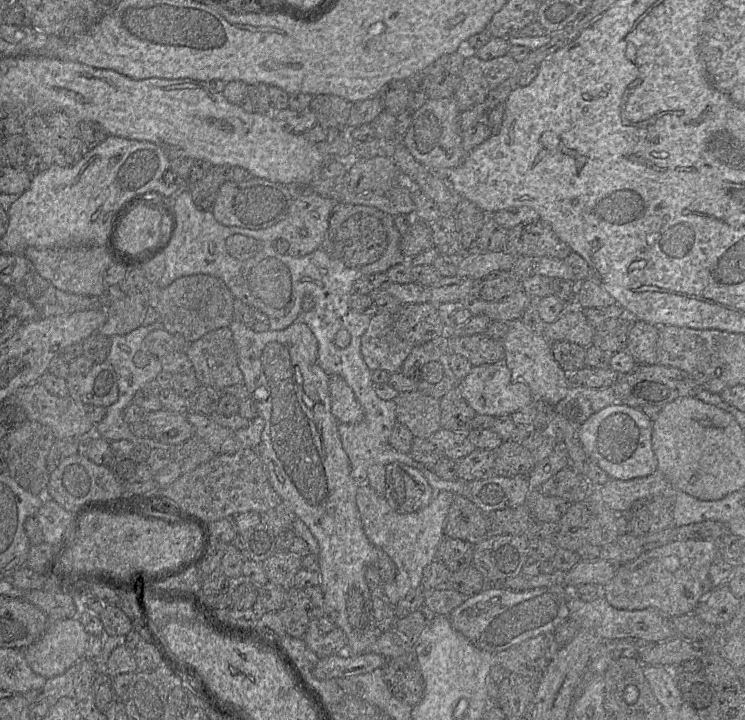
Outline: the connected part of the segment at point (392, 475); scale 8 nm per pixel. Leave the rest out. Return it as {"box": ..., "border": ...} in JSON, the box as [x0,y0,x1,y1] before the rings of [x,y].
{"box":[385,462,434,514],"border":[[[394,462],[386,465],[385,470],[385,498],[396,512],[408,514],[418,511],[434,497],[434,489],[418,469]]]}

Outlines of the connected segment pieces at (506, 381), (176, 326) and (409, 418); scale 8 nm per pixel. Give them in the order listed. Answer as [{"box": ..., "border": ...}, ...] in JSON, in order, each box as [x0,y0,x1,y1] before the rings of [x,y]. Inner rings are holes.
[{"box":[456,361,533,415],"border":[[[504,361],[472,366],[470,372],[457,383],[456,388],[475,413],[481,415],[511,415],[533,402],[529,387],[513,378]]]},{"box":[147,276,235,342],"border":[[[183,276],[163,288],[158,287],[157,283],[150,283],[147,290],[149,305],[158,312],[162,327],[172,335],[181,334],[189,342],[198,340],[212,330],[229,327],[234,319],[235,297],[225,283],[214,276]]]},{"box":[394,390,441,439],"border":[[[415,390],[398,393],[394,401],[397,421],[405,425],[414,437],[429,439],[441,429],[439,399]]]}]

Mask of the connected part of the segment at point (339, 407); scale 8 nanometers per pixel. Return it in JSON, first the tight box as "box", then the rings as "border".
{"box":[329,376,364,423],"border":[[[329,376],[331,412],[339,423],[359,423],[364,411],[357,401],[353,390],[346,381],[338,376]]]}

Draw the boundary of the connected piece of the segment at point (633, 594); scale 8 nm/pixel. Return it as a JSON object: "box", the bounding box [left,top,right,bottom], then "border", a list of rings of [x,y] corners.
{"box":[601,540,718,617],"border":[[[674,540],[619,565],[614,577],[602,587],[601,595],[617,609],[653,608],[670,617],[691,614],[713,589],[709,569],[718,558],[718,541]]]}

